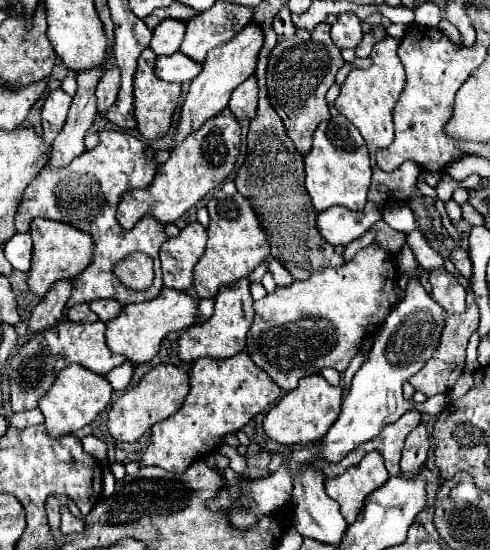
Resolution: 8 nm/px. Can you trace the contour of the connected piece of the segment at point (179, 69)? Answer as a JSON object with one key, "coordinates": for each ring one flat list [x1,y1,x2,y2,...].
{"coordinates":[[183,52,171,56,157,56,155,74,165,82,189,82,201,72,201,64,187,58]]}

